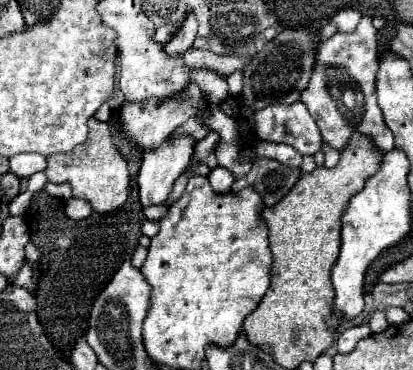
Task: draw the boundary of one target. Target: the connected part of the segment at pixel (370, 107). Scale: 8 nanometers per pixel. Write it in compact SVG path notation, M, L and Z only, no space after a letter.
M364 16L358 28L350 34L336 32L334 36L320 40L316 44L316 68L308 88L300 92L300 100L306 104L308 112L316 120L322 138L336 150L346 146L350 134L362 132L374 138L374 144L390 152L394 148L394 138L384 124L382 110L376 102L376 70L378 70L378 48L376 48L376 28L372 20Z

